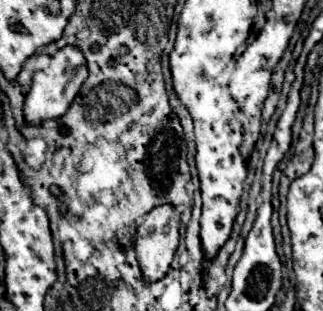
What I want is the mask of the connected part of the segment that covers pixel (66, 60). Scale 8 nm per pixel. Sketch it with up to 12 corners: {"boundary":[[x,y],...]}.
{"boundary":[[64,47],[34,73],[28,125],[62,117],[88,77],[80,49]]}

